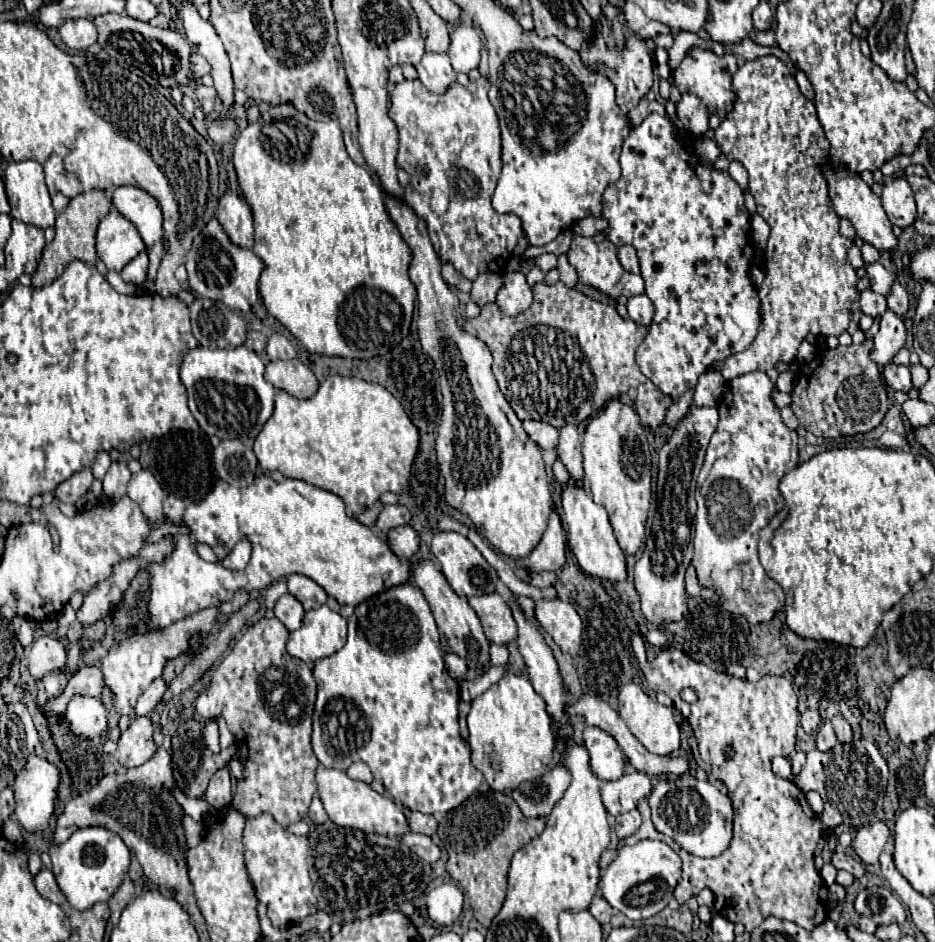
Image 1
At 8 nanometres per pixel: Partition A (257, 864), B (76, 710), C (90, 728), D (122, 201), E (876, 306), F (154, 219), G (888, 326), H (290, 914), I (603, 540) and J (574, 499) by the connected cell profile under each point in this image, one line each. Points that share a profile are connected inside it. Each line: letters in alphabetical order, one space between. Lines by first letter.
A H
B C
D F
E
G
I J

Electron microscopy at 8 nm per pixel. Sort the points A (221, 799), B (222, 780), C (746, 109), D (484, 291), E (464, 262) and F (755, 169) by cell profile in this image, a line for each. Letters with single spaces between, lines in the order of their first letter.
A B
C F
D
E

